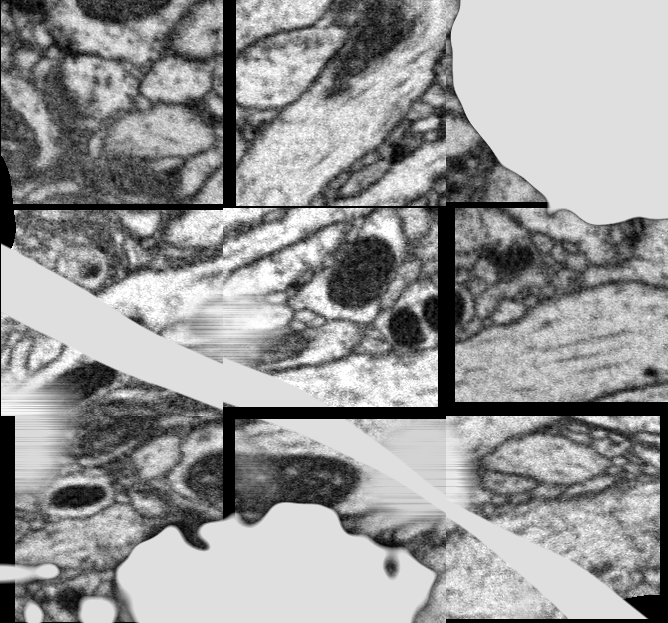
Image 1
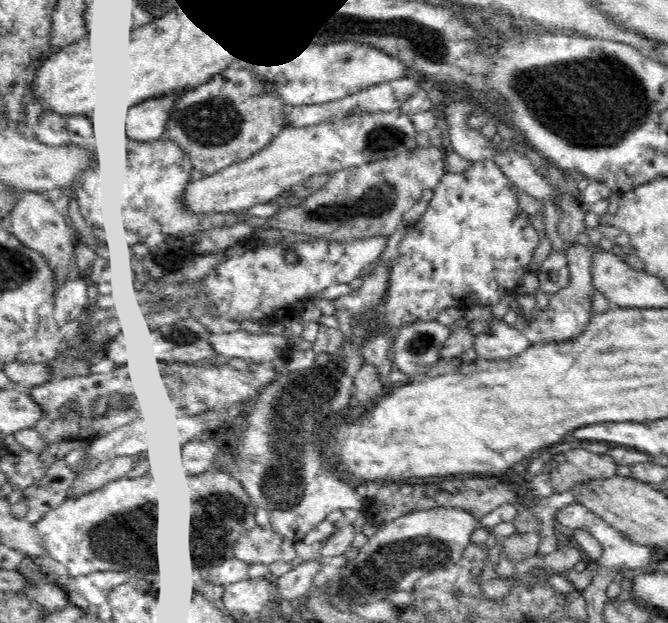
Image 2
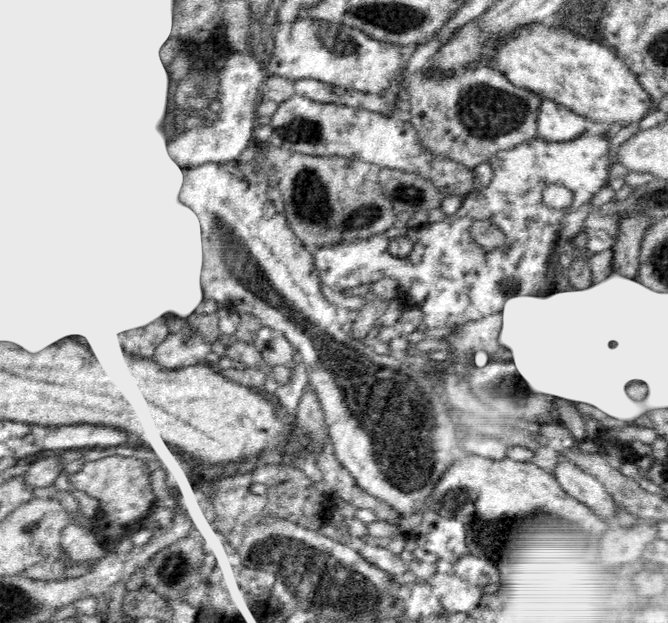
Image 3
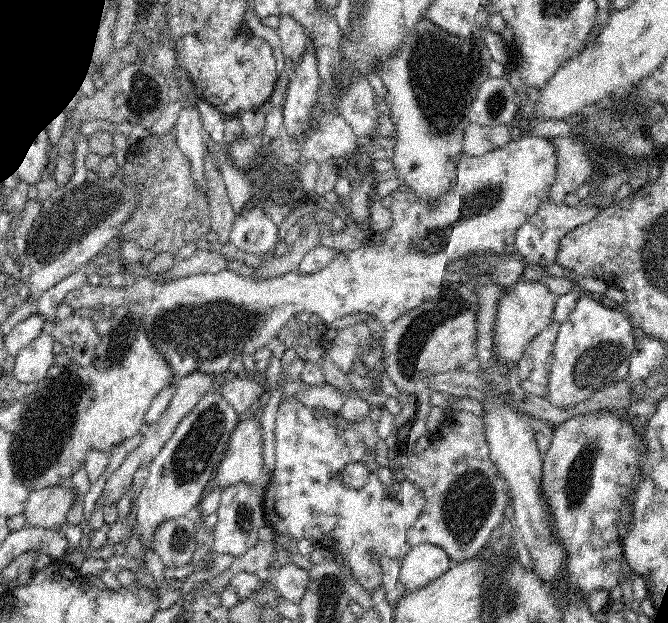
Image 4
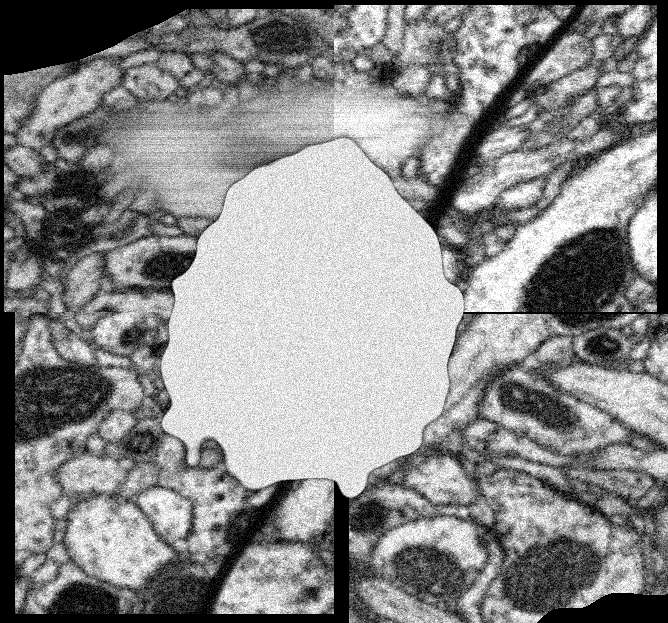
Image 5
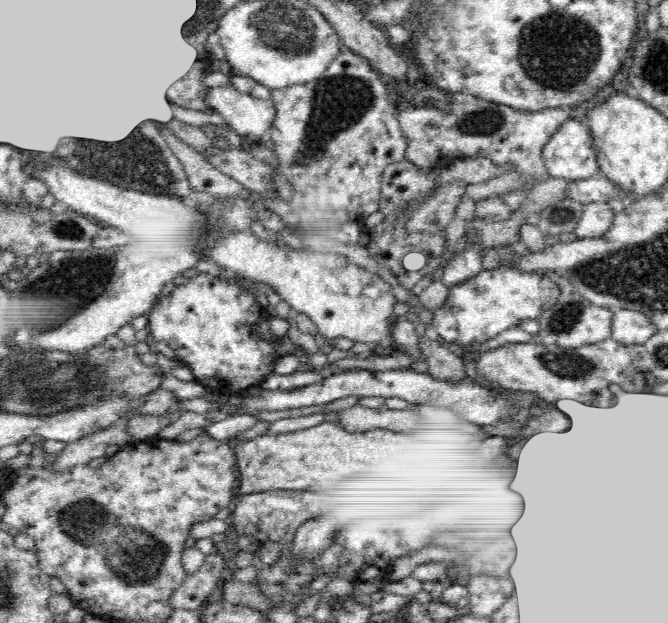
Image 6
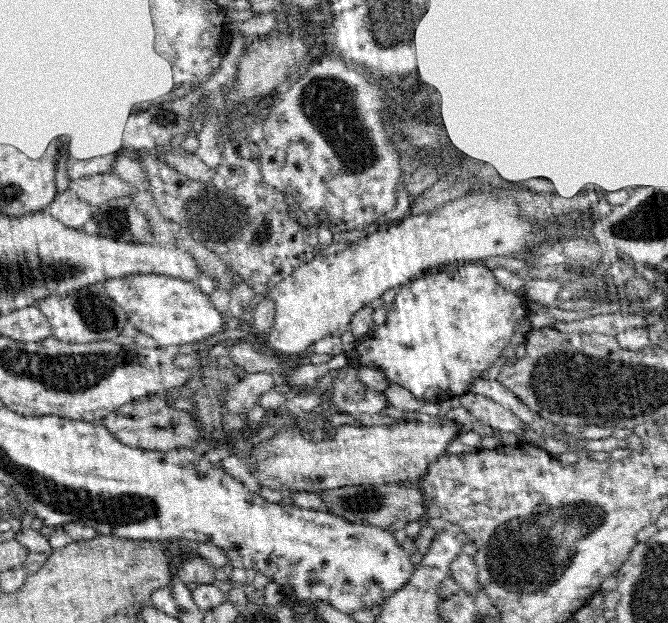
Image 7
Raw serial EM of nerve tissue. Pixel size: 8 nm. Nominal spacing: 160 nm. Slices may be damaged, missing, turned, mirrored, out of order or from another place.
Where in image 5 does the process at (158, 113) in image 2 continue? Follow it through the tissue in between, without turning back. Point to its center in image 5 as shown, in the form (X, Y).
(170, 515)

